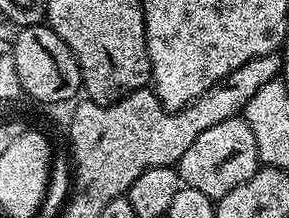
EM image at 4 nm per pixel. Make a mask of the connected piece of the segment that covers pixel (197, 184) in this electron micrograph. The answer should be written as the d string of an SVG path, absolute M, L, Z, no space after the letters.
M241 116L221 120L221 124L213 124L189 144L185 156L177 164L179 181L183 186L203 192L209 198L218 200L229 196L233 188L241 188L245 180L249 180L260 170L257 140L253 137L253 128Z

